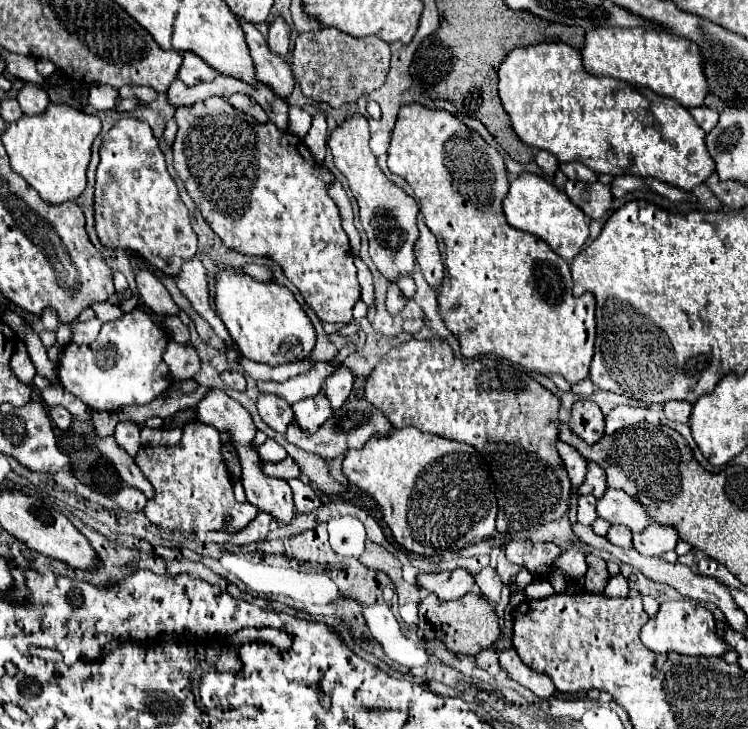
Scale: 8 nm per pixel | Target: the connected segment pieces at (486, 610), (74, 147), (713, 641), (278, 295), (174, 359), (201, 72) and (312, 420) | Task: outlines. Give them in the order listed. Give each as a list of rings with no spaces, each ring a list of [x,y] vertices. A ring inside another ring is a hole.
[[[428,594],[420,602],[418,626],[424,632],[426,640],[440,638],[454,654],[476,656],[480,650],[490,648],[500,638],[500,624],[494,608],[488,604],[484,596],[474,596],[474,594],[466,594],[462,596],[462,600],[452,600],[452,602],[442,602],[438,596]]]
[[[50,104],[38,116],[22,116],[8,126],[2,136],[14,172],[24,176],[38,190],[44,202],[62,204],[76,200],[86,188],[86,168],[90,162],[90,146],[100,134],[100,118],[86,114],[68,104]]]
[[[664,602],[658,608],[658,614],[648,620],[640,632],[640,640],[646,648],[654,652],[682,652],[690,656],[722,656],[728,652],[728,644],[716,630],[716,620],[710,610],[696,602]]]
[[[218,264],[218,268],[220,272],[216,274],[214,296],[216,312],[224,320],[242,356],[268,366],[292,364],[308,358],[316,344],[316,332],[294,294],[286,286],[276,282],[258,282],[232,266]]]
[[[170,342],[166,348],[166,364],[170,364],[170,374],[178,382],[194,378],[200,372],[202,360],[192,344]]]
[[[184,52],[184,62],[180,68],[178,78],[186,84],[198,84],[198,82],[210,82],[218,76],[218,72],[214,68],[210,68],[202,58],[198,58],[198,54],[194,56],[194,52]]]
[[[324,392],[304,398],[296,404],[292,404],[292,408],[294,408],[296,424],[308,432],[314,432],[314,428],[324,424],[328,420],[328,416],[332,414],[332,406],[330,406],[328,396]]]

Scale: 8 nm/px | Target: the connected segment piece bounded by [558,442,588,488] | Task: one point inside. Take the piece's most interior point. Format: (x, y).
(575, 465)

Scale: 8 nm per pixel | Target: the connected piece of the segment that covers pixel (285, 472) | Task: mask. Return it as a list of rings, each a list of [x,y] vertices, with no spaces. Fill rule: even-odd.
[[[286,456],[280,462],[266,462],[264,464],[264,472],[268,476],[276,476],[276,478],[284,478],[284,480],[300,478],[300,466],[290,456]]]

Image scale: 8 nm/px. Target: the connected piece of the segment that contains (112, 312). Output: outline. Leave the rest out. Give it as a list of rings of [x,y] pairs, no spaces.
[[[96,302],[90,308],[94,310],[94,314],[100,322],[110,322],[110,320],[116,320],[118,316],[122,316],[122,310],[110,302]]]

